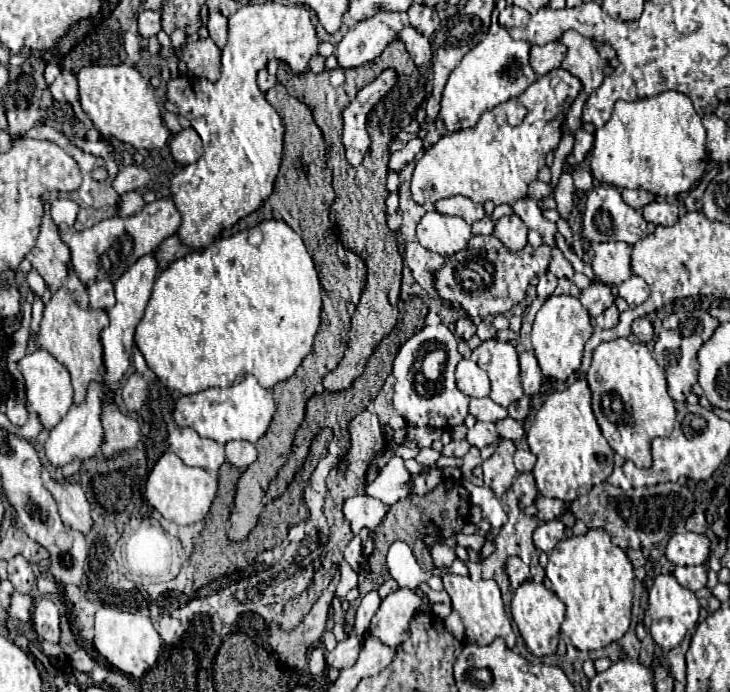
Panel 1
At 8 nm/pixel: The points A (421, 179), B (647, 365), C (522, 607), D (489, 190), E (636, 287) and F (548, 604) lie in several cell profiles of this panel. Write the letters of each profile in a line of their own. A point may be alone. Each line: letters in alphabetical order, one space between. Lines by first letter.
A D
B
C F
E

